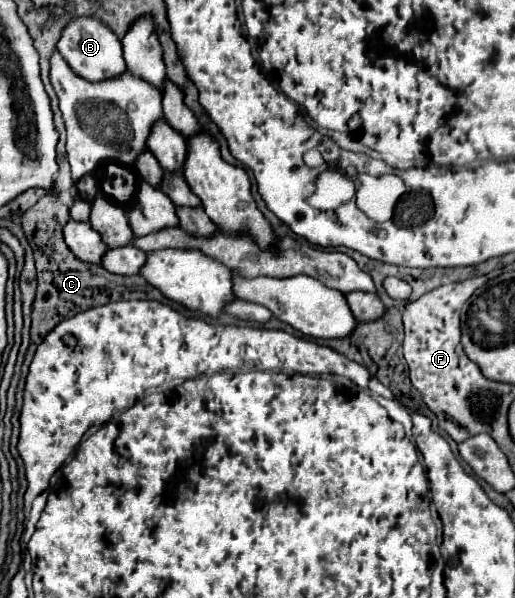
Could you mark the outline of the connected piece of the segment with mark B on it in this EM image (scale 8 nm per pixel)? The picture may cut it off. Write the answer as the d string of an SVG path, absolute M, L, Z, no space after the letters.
M75 18L67 24L67 28L61 34L61 40L57 42L59 54L63 54L65 62L71 66L75 74L81 78L87 78L87 82L103 82L107 78L115 78L125 72L125 60L121 42L117 36L97 18Z

